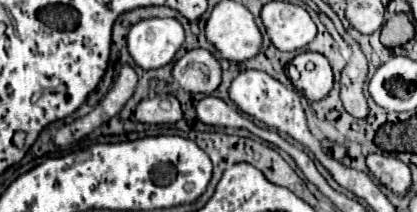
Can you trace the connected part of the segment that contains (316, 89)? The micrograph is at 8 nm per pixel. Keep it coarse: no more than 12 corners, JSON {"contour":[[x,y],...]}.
{"contour":[[302,52],[294,86],[306,100],[328,96],[334,78],[326,56]]}

